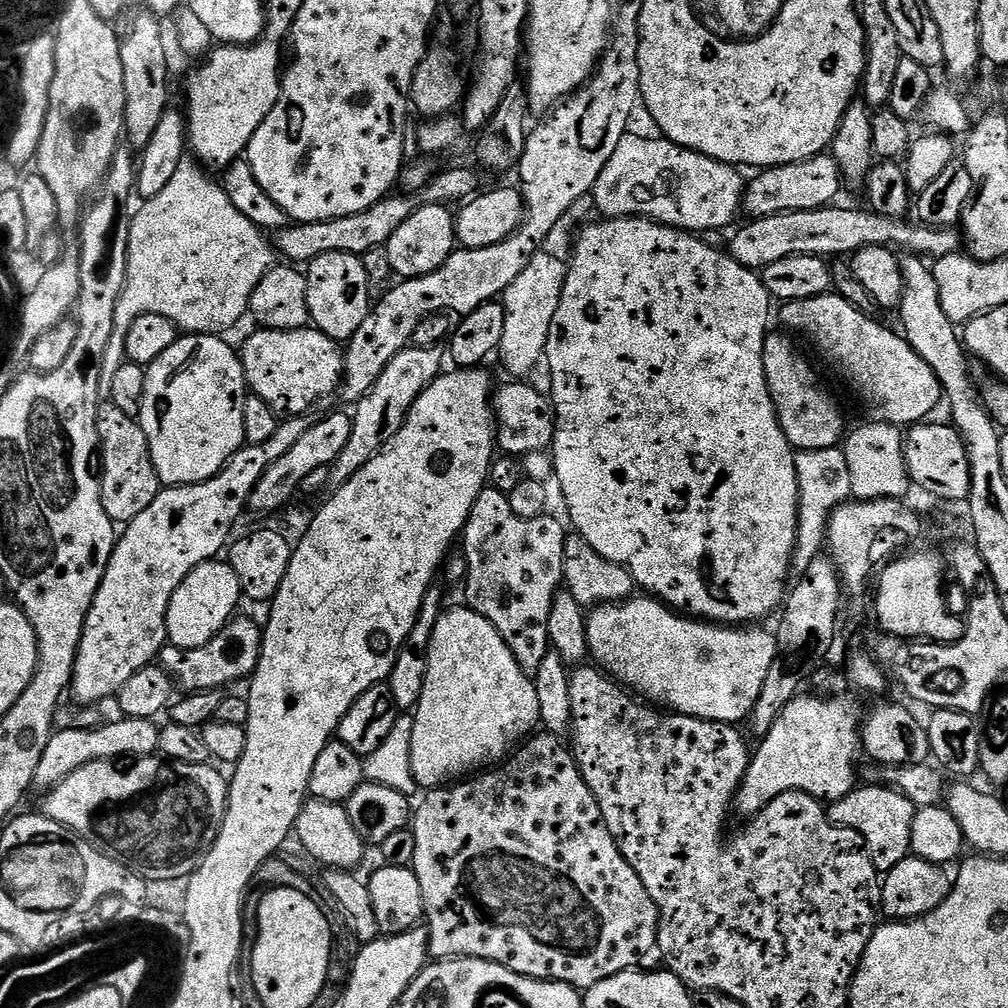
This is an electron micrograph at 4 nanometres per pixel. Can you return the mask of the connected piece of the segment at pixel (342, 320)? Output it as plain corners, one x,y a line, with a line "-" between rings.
331,252
314,258
307,265
308,314
316,331
324,332
331,340
347,342
366,322
373,303
368,293
368,279
361,257
345,252

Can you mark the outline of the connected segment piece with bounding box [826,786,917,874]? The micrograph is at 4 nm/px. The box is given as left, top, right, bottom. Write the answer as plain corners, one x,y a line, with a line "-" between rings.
857,786
841,800
831,801
826,808
828,821
862,834
876,871
886,874
891,868
898,866
898,862
907,860
911,853
910,830
916,817
917,807
910,802
910,798
906,798
894,788
864,787
868,788

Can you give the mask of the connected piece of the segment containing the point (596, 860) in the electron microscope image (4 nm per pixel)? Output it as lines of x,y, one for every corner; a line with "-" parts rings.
533,735
499,766
481,771
471,778
461,779
451,786
433,788
417,808
415,805
414,815
410,820
414,834
414,858
411,867
422,886
424,920
428,930
428,955
433,961
454,960
457,956
489,960
498,966
506,966
506,970
514,970
514,974
522,974
535,980
569,984
577,990
587,990
606,978
617,976
619,972
635,969
637,967
635,964
643,956
654,952
656,932
660,929
660,915
654,898
650,898
650,894
646,894
646,886
642,886
642,878
638,878
630,862
622,858
622,850
618,850
602,818
602,810
590,786
586,786
580,767
576,765
576,760
566,747
565,741
559,735
541,735

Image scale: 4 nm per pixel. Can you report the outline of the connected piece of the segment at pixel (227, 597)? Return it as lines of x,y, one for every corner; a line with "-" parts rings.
208,560
194,569
180,583
178,590
174,590
174,598
170,598
166,618
168,644
173,648
206,646
206,642
210,642
210,638
220,633
237,615
239,604
242,604
242,593
238,586
238,574
234,574
227,562

